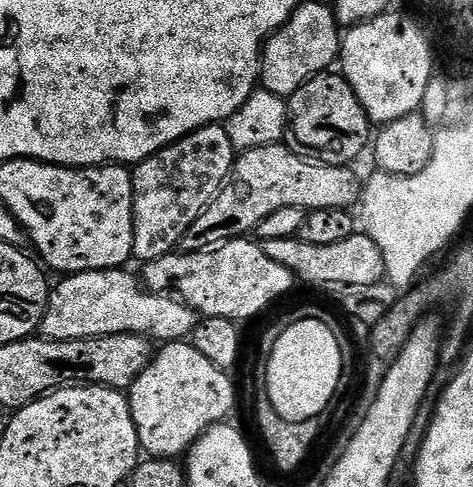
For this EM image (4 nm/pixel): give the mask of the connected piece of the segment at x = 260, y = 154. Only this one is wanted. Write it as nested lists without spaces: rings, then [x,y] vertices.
[[[286,144],[241,151],[235,157],[234,167],[226,177],[222,191],[212,200],[212,204],[208,204],[208,208],[204,208],[204,212],[200,212],[200,216],[196,216],[196,224],[192,224],[188,232],[184,232],[181,249],[188,254],[197,254],[199,250],[211,249],[232,238],[245,238],[251,232],[257,231],[260,220],[264,220],[264,216],[272,216],[276,208],[291,206],[309,212],[320,208],[350,208],[353,207],[353,202],[355,205],[359,201],[360,178],[358,182],[349,165],[327,164],[322,160],[309,162],[306,158],[309,157],[303,156],[297,149],[289,150]]]

